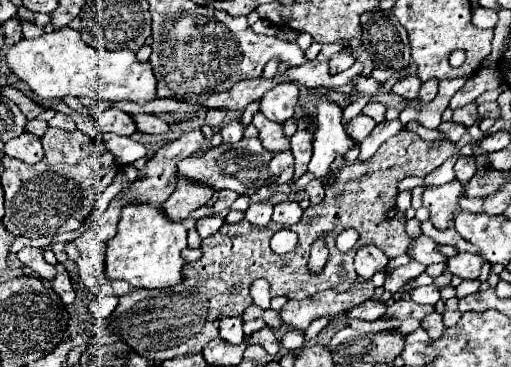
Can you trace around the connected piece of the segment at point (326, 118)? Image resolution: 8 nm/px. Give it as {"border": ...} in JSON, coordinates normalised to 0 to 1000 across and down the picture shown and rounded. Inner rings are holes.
{"border":[[[630,267],[618,316],[622,349],[614,365],[614,420],[603,447],[603,469],[618,485],[634,485],[642,474],[642,458],[654,441],[654,431],[673,425],[685,403],[701,398],[689,376],[681,376],[681,365],[673,365],[665,322],[669,294]]]}

